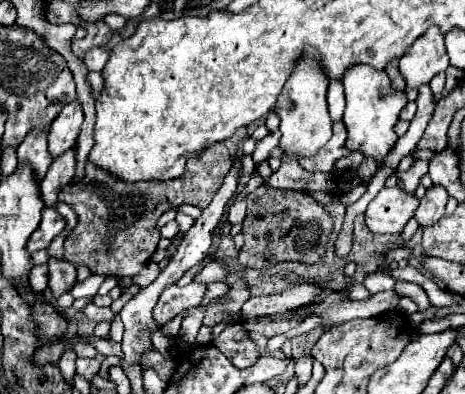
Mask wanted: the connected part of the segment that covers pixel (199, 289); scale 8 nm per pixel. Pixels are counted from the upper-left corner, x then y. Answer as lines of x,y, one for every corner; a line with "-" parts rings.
191,282
185,288
179,286
169,286
165,292
159,296
159,302
153,308
153,320
157,326
165,326
169,320
173,320
181,308
189,308
191,302
201,302
205,296
205,284
201,282

